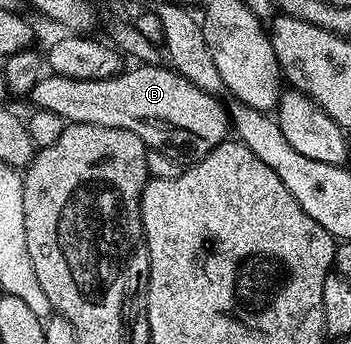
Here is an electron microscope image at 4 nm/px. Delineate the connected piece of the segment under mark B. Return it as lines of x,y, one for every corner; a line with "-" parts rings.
144,64
141,68
121,71
118,76
101,80
75,80
55,74
45,75
38,86
34,86
30,97
36,108
45,108
58,114
68,124
93,124
94,126
114,126
130,130
144,140
149,149
161,148
168,156
177,156
184,162
195,162
210,154
230,136
230,121
225,101
199,89
194,82
182,77
171,67
159,68
156,64

